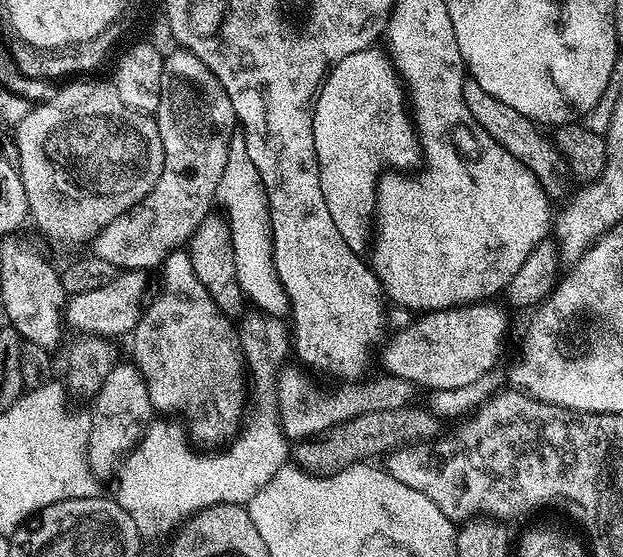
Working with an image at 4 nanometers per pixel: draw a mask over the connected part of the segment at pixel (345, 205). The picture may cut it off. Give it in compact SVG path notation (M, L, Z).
M372 45L357 53L349 53L349 57L337 61L323 80L323 86L319 88L311 109L313 149L317 149L321 197L325 197L325 205L329 208L329 217L333 217L333 225L337 225L341 237L345 237L345 245L349 245L349 249L353 249L353 253L358 255L363 255L373 243L381 176L390 171L403 173L406 172L406 167L415 167L418 163L420 166L421 163L419 132L415 130L404 84L399 72L395 70L390 54L380 47Z

